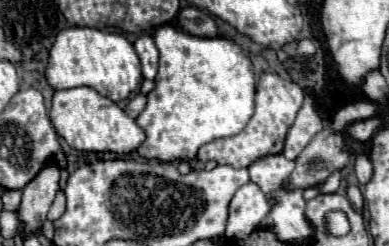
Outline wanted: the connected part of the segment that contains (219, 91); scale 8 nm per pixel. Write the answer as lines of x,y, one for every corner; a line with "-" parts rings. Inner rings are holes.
161,25
155,31
153,41
159,49
159,73
155,77
155,89
147,95
147,107
135,119
137,125
147,135
143,145
137,147
137,153
141,157
157,159
165,163
179,159
191,161
197,157
201,145
243,131
255,109
255,73
249,57
241,51
241,47
225,37
217,37
217,39
193,37
171,25

